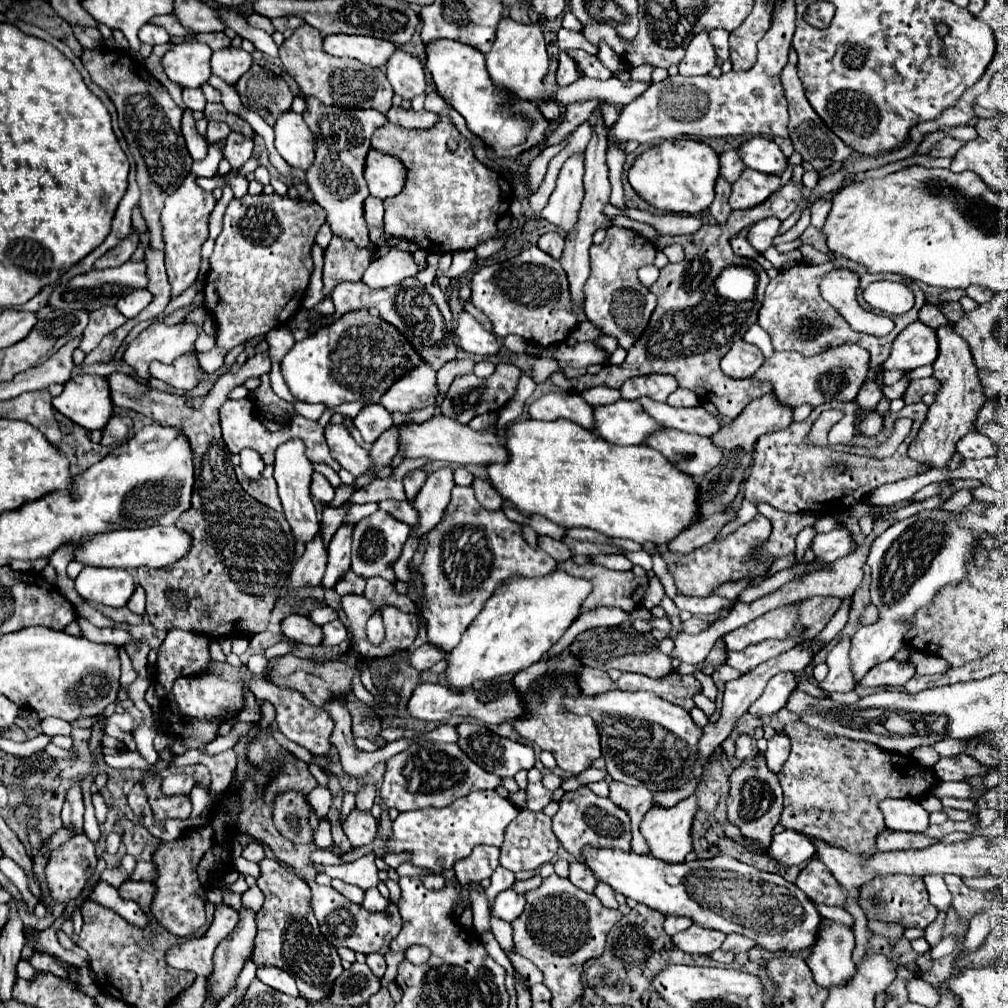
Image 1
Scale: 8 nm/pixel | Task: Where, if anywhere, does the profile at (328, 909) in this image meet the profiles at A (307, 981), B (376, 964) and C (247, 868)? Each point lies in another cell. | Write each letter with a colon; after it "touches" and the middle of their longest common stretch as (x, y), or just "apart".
A: touches (316, 918)
B: touches (375, 952)
C: apart

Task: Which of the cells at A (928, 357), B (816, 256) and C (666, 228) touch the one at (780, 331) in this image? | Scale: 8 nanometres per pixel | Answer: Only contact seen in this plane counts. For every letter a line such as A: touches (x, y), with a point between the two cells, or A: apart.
A: touches (896, 337)
B: touches (818, 263)
C: apart

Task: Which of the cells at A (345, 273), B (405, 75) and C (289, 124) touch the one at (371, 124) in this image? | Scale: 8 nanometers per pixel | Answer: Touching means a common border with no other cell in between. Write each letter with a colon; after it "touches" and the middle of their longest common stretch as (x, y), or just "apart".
A: touches (355, 245)
B: apart
C: touches (314, 141)

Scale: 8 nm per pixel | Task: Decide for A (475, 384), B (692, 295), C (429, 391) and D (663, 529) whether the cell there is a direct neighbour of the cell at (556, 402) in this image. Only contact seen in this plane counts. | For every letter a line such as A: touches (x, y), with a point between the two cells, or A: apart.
A: apart
B: touches (569, 391)
C: apart
D: touches (566, 420)

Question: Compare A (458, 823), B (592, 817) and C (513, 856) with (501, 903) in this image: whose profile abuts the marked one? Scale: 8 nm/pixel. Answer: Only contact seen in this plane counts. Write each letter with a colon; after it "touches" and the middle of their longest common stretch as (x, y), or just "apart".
A: apart
B: apart
C: apart

